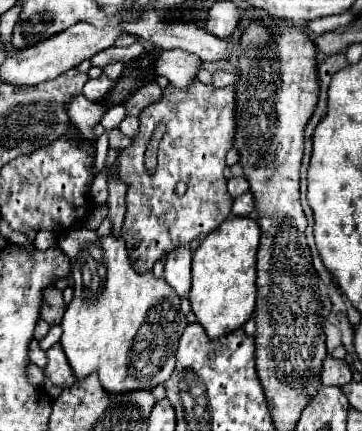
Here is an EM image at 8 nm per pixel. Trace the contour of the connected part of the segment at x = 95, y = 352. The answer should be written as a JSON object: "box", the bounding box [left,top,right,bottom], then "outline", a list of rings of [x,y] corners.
{"box":[59,228,187,396],"outline":[[[81,228],[69,230],[59,240],[59,248],[71,258],[73,274],[73,300],[61,320],[61,346],[75,374],[75,380],[81,382],[97,372],[103,390],[111,396],[133,390],[151,390],[157,384],[163,384],[175,368],[175,352],[179,346],[179,338],[187,326],[185,314],[181,312],[181,298],[169,288],[163,278],[155,278],[153,272],[137,274],[131,268],[123,238],[99,238],[95,232]]]}

